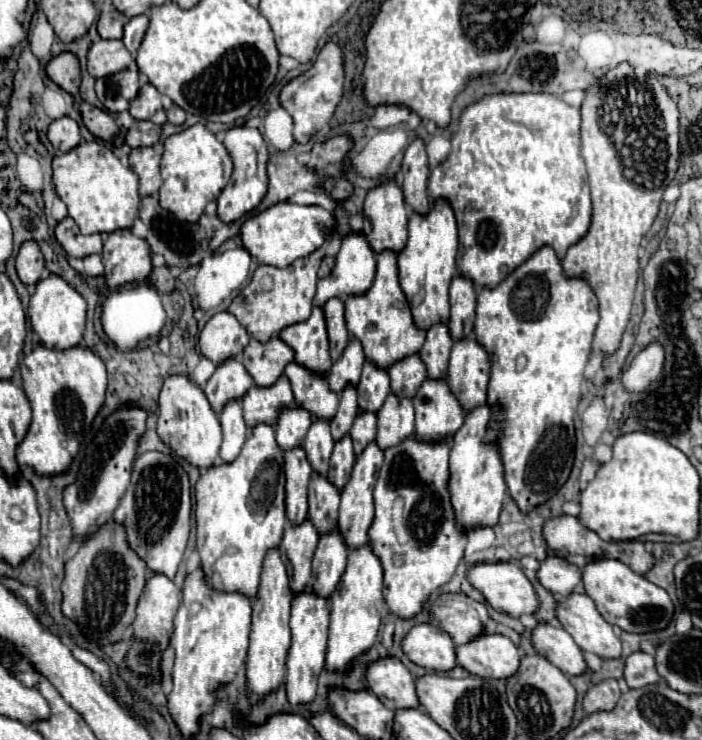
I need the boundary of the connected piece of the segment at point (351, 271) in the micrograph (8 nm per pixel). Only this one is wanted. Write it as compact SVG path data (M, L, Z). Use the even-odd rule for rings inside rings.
M350 232L336 254L334 270L318 280L314 302L324 306L334 296L362 294L372 286L376 274L376 252L362 232Z

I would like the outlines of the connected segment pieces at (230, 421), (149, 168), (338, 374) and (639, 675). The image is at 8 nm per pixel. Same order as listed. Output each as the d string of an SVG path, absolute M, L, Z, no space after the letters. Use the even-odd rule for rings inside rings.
M230 400L222 408L218 418L220 418L220 424L222 424L222 432L224 432L222 448L220 448L220 460L232 462L240 454L242 444L244 444L246 434L248 434L248 426L246 426L244 416L242 416L240 400Z
M156 146L152 148L134 148L130 152L130 168L140 178L140 194L142 196L154 196L162 186L160 176L160 150Z
M352 338L346 346L346 350L342 352L342 358L338 358L338 362L332 364L332 370L328 374L330 378L330 388L334 392L342 392L342 388L346 386L356 386L362 374L362 366L364 366L364 350L362 344L358 342L358 338Z
M634 652L626 658L624 666L624 680L630 688L642 688L648 684L656 684L662 680L654 666L654 656L644 652Z

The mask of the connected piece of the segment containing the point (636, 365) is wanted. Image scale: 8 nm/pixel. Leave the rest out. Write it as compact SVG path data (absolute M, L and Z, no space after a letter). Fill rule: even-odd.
M650 342L644 346L630 362L628 370L622 372L622 388L628 392L644 392L662 374L666 360L666 350L660 342Z

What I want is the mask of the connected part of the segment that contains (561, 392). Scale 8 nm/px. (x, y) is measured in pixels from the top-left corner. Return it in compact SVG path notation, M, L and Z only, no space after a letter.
M550 246L536 250L496 288L478 292L474 334L492 362L488 400L490 404L500 402L504 406L498 420L498 432L504 438L500 438L498 444L508 492L524 512L544 504L568 480L576 446L574 412L580 400L580 386L584 380L584 368L590 356L596 324L598 300L592 286L582 276L566 276L560 258Z

